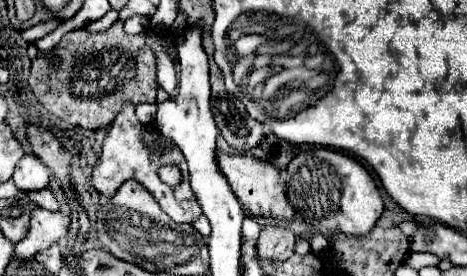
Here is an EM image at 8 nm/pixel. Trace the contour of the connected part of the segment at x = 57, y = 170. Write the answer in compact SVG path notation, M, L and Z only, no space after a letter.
M25 124L25 134L27 134L27 142L31 144L31 150L37 158L43 160L43 164L51 170L51 174L55 176L55 180L59 182L63 194L67 196L69 204L73 210L77 210L79 214L79 234L85 236L91 228L91 222L89 222L89 216L87 212L81 208L81 204L77 204L75 196L73 196L73 182L71 182L71 176L69 176L69 170L71 170L71 154L63 148L63 144L51 134L51 132L43 132L41 128L35 128L31 124Z

